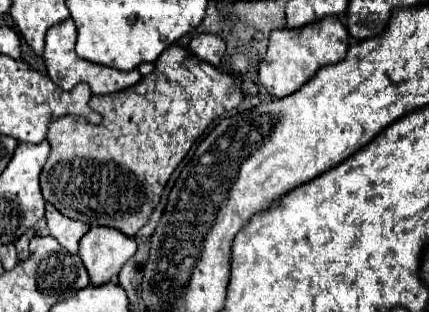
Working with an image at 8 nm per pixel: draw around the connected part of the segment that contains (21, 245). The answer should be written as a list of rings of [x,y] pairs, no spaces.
[[[34,230],[30,232],[26,232],[26,234],[22,234],[18,240],[16,240],[16,250],[18,250],[18,260],[26,260],[28,258],[28,242],[30,242],[30,238],[34,236]]]

